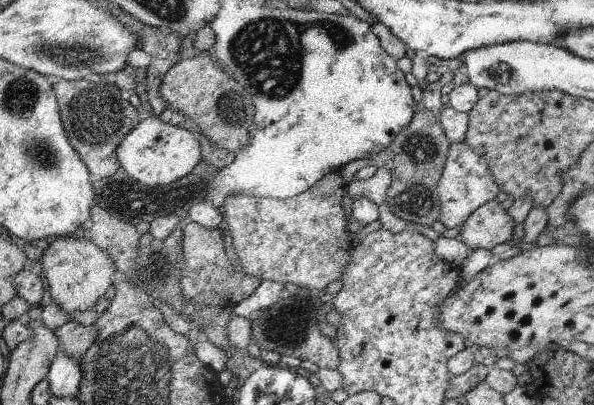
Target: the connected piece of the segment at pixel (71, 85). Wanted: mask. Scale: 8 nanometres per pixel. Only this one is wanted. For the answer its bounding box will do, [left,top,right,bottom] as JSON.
[52,79,142,181]

